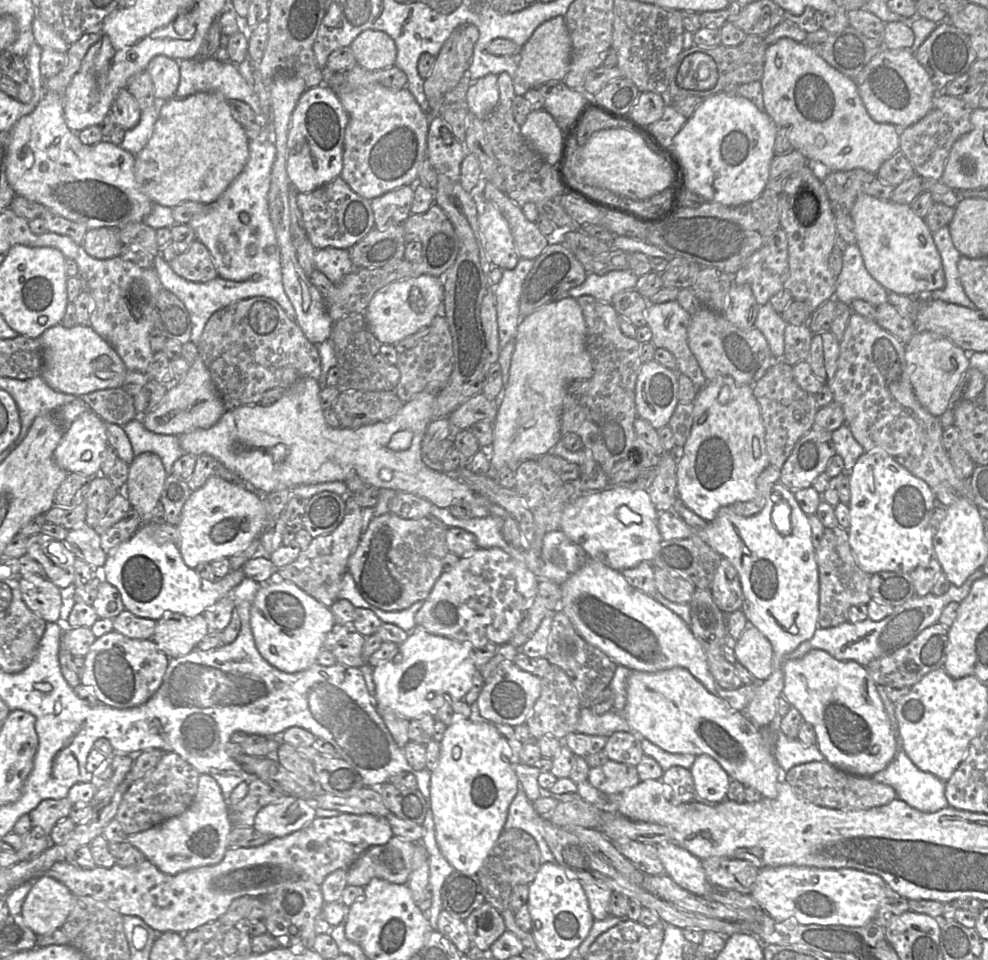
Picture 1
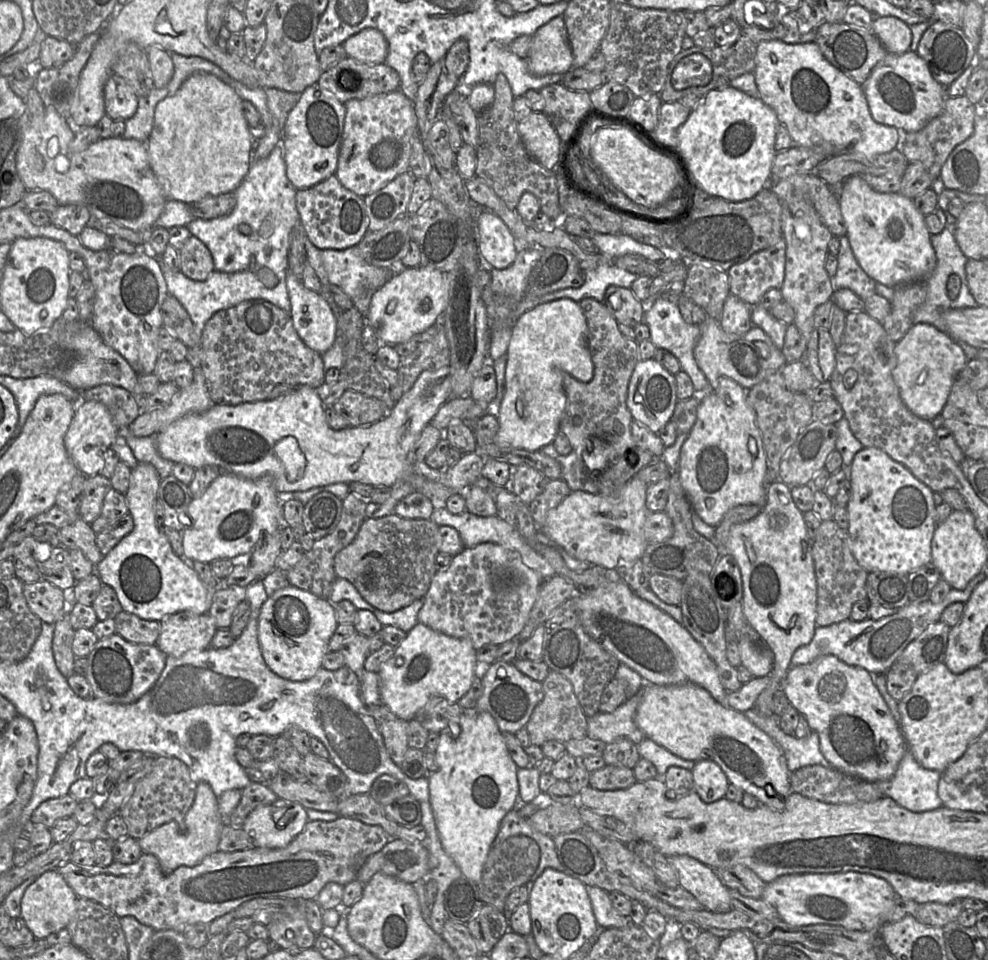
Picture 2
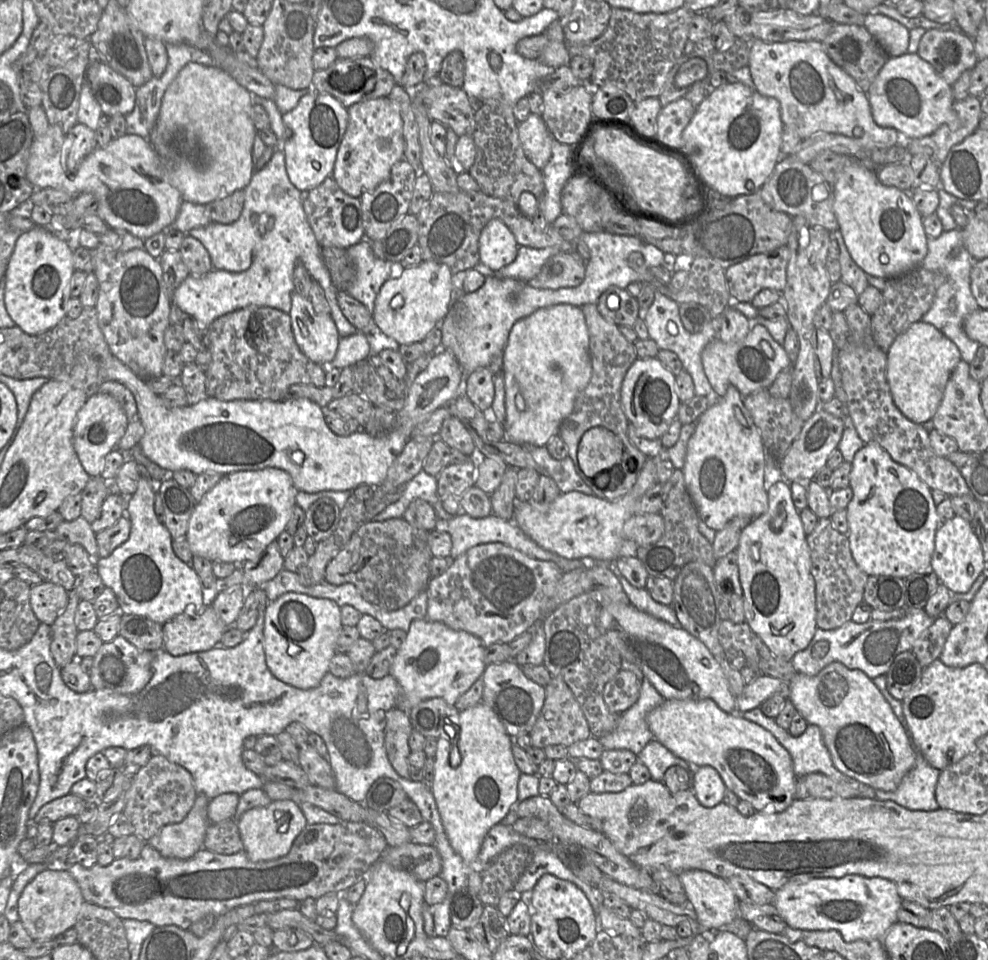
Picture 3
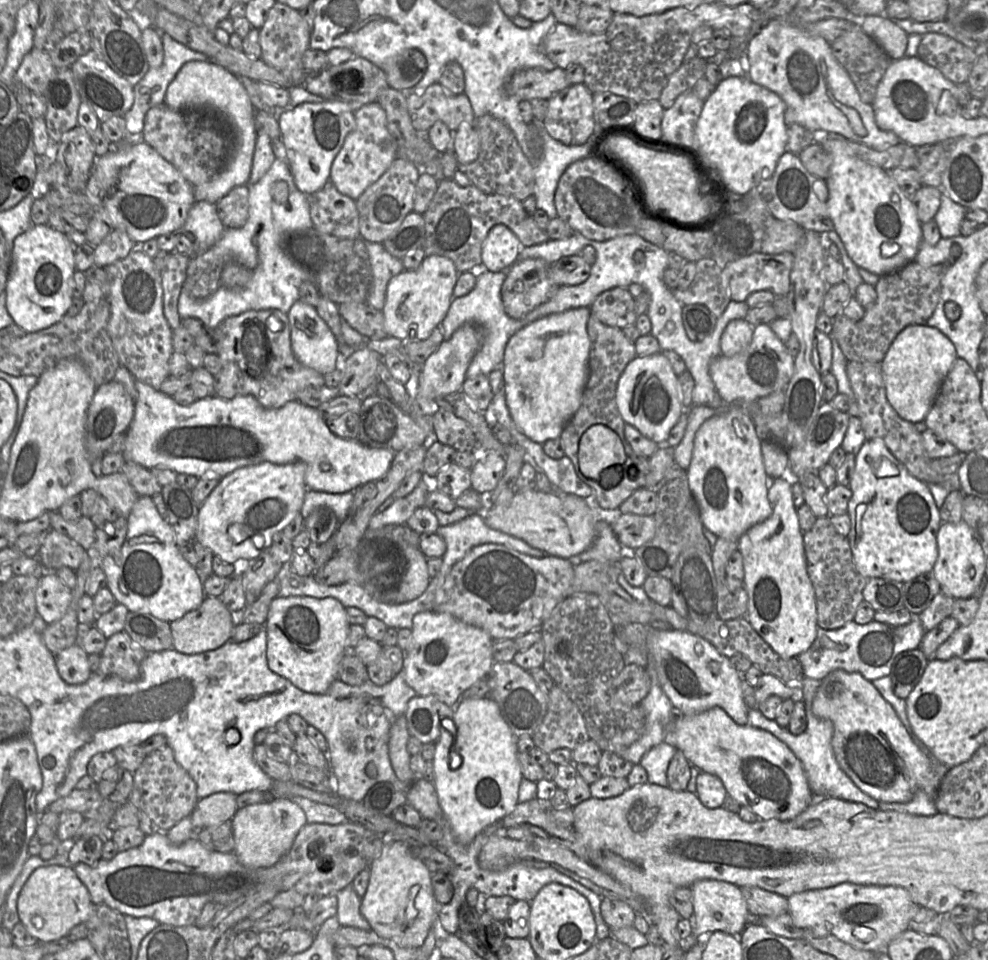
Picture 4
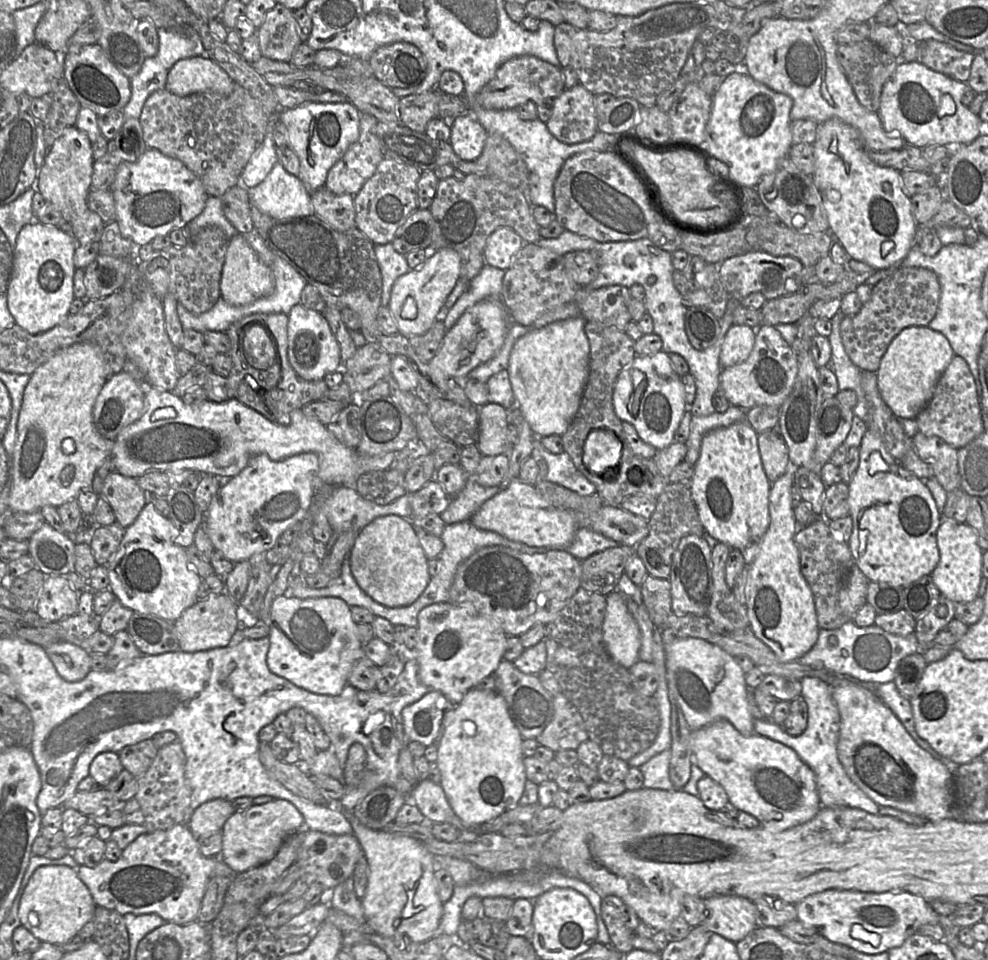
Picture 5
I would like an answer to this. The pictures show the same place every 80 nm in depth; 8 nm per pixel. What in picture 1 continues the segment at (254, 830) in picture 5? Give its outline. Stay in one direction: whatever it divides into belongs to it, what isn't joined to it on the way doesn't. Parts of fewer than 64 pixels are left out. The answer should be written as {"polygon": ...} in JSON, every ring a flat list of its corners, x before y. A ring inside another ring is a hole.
{"polygon":[[284,796,280,801,261,808,255,816,253,827,263,834,278,838,300,830,315,817,312,802]]}

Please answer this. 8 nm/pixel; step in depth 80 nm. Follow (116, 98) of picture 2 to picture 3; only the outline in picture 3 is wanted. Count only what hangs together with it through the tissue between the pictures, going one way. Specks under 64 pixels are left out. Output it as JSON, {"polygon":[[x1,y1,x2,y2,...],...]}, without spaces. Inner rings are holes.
{"polygon":[[94,57,87,67,85,79,104,115,126,115,133,110,136,88,104,61]]}

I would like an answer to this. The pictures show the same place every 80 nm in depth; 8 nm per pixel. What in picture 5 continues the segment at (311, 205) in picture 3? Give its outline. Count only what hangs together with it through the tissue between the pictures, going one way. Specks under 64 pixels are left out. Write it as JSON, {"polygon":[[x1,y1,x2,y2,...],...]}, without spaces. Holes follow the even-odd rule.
{"polygon":[[324,186,310,192,314,214,321,220,338,231,347,231,356,227,352,195,336,195]]}

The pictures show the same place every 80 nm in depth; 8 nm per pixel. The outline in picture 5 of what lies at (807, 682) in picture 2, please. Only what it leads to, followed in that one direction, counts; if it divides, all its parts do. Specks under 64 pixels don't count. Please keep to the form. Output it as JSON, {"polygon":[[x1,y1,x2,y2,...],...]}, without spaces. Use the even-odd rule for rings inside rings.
{"polygon":[[860,682,832,687,840,713,838,758,849,778,876,804,923,817,929,822,955,818,954,776,921,748,874,689]]}

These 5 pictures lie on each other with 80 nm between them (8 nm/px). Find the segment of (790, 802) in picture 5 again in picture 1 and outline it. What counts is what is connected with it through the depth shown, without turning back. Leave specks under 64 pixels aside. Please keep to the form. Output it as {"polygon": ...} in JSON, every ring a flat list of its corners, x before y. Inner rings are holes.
{"polygon":[[673,667,655,673,631,671,627,681,627,702,623,715,632,730,664,751,695,756,707,754,721,765,731,780,756,789,764,798,777,797,779,765,772,751,766,746,765,731,759,729,745,712,733,709,717,694,709,692,687,669]]}

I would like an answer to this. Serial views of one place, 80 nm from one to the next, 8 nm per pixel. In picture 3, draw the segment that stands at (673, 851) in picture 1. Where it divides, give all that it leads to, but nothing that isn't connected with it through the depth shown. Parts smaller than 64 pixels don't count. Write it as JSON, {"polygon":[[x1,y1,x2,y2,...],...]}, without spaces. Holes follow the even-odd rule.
{"polygon":[[686,870,678,876,687,895,687,904,694,909,697,916,693,923,693,935,708,934,710,937,713,932,720,931,739,916,739,900,725,879,702,870]]}

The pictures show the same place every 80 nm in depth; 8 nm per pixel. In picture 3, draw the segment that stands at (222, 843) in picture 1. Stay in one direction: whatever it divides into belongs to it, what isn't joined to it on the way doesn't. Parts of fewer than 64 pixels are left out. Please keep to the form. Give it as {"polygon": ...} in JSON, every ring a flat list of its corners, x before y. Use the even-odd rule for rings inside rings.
{"polygon":[[198,794,194,806,182,822,164,826,146,843,166,858,193,857,203,848,206,830,210,825,207,816,209,801,205,795]]}

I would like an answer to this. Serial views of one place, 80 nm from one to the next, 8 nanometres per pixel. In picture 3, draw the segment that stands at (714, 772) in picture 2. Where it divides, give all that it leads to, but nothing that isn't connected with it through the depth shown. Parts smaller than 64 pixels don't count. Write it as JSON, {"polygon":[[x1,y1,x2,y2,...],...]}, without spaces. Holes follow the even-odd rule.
{"polygon":[[705,765,694,769,692,790,702,806,712,808,723,802,726,786,717,770]]}

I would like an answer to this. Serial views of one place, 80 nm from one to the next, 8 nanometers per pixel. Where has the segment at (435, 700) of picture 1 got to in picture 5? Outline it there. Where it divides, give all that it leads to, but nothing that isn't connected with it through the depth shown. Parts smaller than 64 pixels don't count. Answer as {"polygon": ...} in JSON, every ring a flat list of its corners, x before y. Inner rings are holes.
{"polygon":[[451,602,426,606,418,613,415,650,419,679,431,691,439,691,453,704,458,704,471,688,496,671,503,660,507,638,508,635,496,621,477,613,474,609,464,609]]}

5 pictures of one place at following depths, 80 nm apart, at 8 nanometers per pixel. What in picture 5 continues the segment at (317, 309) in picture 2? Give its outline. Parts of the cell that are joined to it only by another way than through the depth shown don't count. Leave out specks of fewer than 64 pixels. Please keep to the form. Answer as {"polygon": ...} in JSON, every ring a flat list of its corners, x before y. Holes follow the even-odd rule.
{"polygon":[[300,303,293,306,287,316,287,356,295,372,303,379,313,381,322,380,325,375,336,371,340,349,324,316]]}

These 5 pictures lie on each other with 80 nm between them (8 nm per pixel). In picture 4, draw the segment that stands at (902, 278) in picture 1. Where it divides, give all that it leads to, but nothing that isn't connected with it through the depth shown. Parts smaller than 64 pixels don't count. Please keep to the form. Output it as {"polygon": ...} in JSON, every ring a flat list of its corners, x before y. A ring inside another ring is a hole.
{"polygon":[[816,131,815,133,815,142,819,142,822,144,823,149,831,155,832,157,832,165,829,171,829,176,825,180,827,188,828,188,828,198,826,201,826,206,828,209,828,213,834,223,834,230,838,233,840,236,846,251,851,258,851,260,861,268,864,268,878,276,883,276,886,274,890,274,892,272,895,272,908,263,911,263,914,261,914,258,918,252,919,245,922,241,922,229,921,225,922,223,918,219,916,208,914,204,911,201,911,198,903,193,903,191,900,189,896,181,889,175,888,171,885,169,882,169,878,166,874,166,860,158,858,158,855,155,848,154,844,149,843,145,841,144,840,140,837,139,824,139,825,135,829,134,830,132,824,132,824,131]]}

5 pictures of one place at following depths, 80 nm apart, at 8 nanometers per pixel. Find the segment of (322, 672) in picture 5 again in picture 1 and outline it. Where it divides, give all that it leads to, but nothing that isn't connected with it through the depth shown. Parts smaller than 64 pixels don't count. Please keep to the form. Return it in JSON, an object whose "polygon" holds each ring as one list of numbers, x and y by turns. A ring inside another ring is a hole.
{"polygon":[[290,581,260,583,250,608,250,624,261,656,285,673,303,671,317,663,327,632,335,624,332,611]]}

